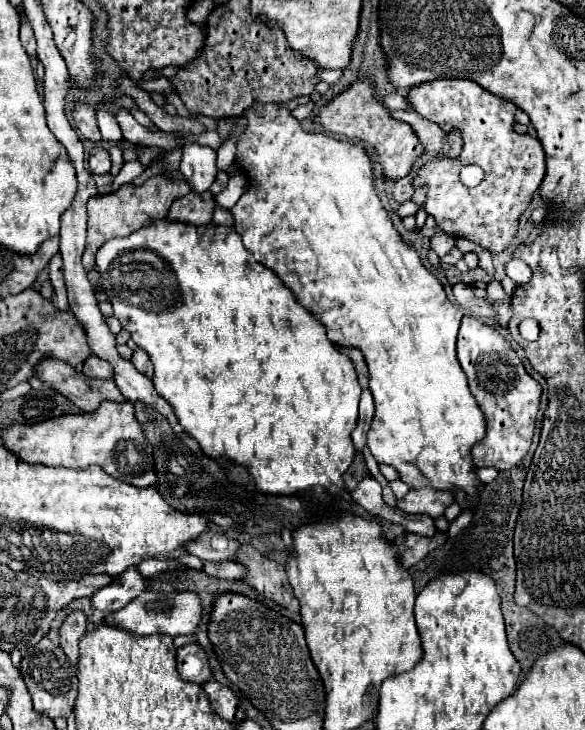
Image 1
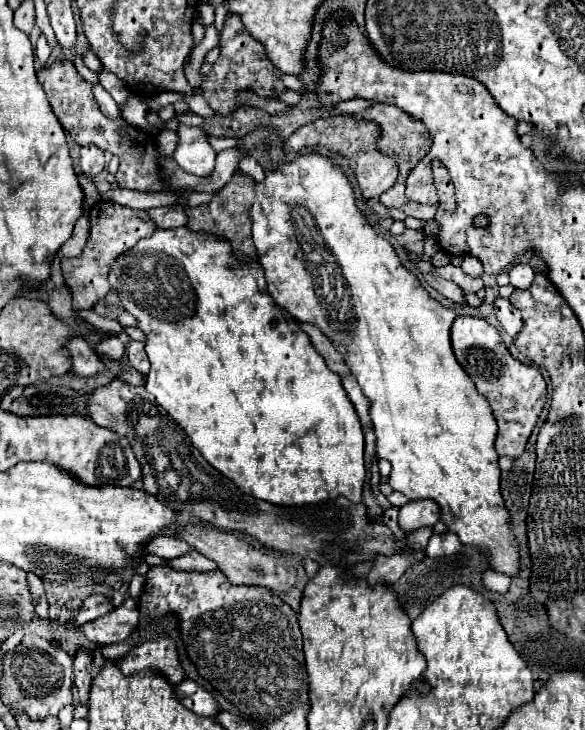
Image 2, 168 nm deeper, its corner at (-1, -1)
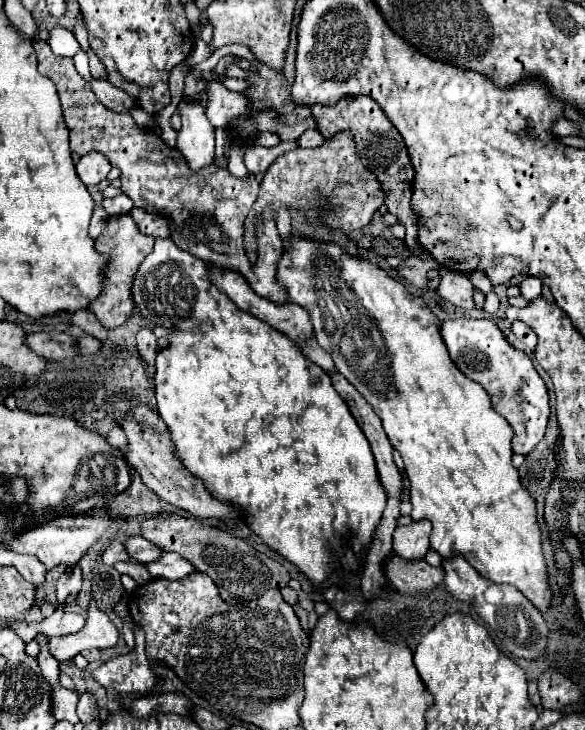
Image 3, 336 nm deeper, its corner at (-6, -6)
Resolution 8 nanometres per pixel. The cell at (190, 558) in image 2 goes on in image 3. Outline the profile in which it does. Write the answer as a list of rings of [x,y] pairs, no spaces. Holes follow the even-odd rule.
[[[165,553],[157,563],[145,565],[147,571],[153,577],[167,577],[167,579],[181,579],[185,575],[191,575],[195,571],[195,567],[191,567],[193,563],[189,563],[187,559],[179,557],[177,553]]]

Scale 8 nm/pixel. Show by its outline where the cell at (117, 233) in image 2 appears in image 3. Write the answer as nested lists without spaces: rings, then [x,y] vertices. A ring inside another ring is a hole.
[[[129,213],[109,217],[107,223],[105,223],[105,229],[95,239],[95,249],[101,255],[107,255],[109,263],[107,263],[107,269],[105,269],[103,289],[101,289],[99,297],[95,297],[89,303],[89,309],[97,315],[97,319],[103,323],[103,327],[111,329],[111,327],[123,325],[127,321],[127,317],[131,315],[131,311],[135,309],[133,299],[129,295],[129,287],[131,287],[131,281],[133,281],[133,275],[135,275],[137,267],[141,265],[141,259],[145,259],[145,255],[149,255],[149,251],[153,249],[153,241],[155,241],[153,237],[143,235],[137,229],[137,223]]]

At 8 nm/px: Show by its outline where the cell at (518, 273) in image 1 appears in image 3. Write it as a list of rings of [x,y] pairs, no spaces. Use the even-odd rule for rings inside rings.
[[[523,277],[521,279],[521,283],[519,283],[519,289],[521,289],[521,297],[523,299],[535,299],[535,297],[539,297],[541,295],[541,287],[543,287],[543,283],[541,283],[541,279],[537,279],[537,277]]]

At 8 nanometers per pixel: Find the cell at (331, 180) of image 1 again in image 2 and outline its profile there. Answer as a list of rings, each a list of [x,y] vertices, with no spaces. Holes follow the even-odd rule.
[[[318,152],[296,156],[290,164],[284,164],[284,170],[268,170],[266,180],[256,184],[256,202],[252,204],[252,236],[254,236],[254,246],[258,250],[258,256],[260,256],[260,264],[264,268],[268,294],[274,298],[278,306],[288,310],[298,322],[308,322],[308,324],[322,328],[324,336],[334,346],[340,346],[336,350],[342,352],[348,368],[352,370],[354,378],[358,380],[362,388],[362,394],[370,400],[370,418],[372,418],[376,438],[378,438],[378,458],[386,458],[392,464],[392,474],[388,480],[390,486],[402,492],[408,500],[424,500],[424,498],[434,500],[440,506],[440,522],[446,524],[448,532],[454,532],[462,544],[476,546],[482,554],[486,554],[492,570],[512,576],[512,578],[518,576],[520,574],[520,552],[512,536],[512,520],[510,520],[508,508],[504,506],[504,498],[500,492],[500,466],[498,466],[498,454],[494,448],[498,426],[496,426],[496,420],[492,416],[492,410],[486,398],[476,390],[474,382],[468,378],[468,374],[462,370],[462,366],[454,358],[454,352],[450,346],[450,326],[452,326],[452,320],[456,318],[454,310],[448,310],[440,302],[430,298],[430,294],[420,286],[416,276],[400,264],[392,244],[384,238],[378,238],[372,226],[362,218],[356,206],[354,194],[352,194],[350,180],[342,174],[342,170],[336,164],[332,164],[326,156]]]

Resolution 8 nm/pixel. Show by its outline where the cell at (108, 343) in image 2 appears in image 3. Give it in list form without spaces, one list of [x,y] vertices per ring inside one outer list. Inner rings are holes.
[[[83,335],[83,337],[79,337],[77,343],[79,343],[79,349],[81,349],[83,355],[97,355],[97,353],[101,351],[101,347],[103,347],[103,343],[101,343],[99,339],[91,337],[91,335]]]

